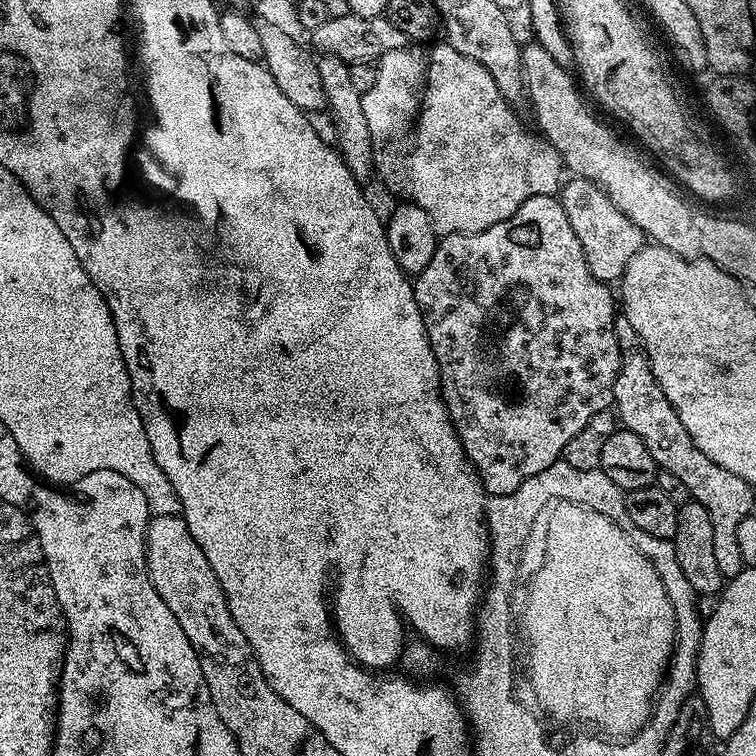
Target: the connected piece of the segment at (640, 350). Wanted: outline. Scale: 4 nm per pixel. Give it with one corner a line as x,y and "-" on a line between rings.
623,314
616,317
616,337
620,347
620,369
614,382
612,404
619,423
634,434
638,434
638,438
642,438
642,442
646,442
646,450
650,450
650,458
654,458
659,471
676,475
682,481
682,486
686,486
689,497
698,501
702,506
706,506
706,514
710,514
710,523
714,525
714,559
718,561
718,570
722,570
725,578
737,576
745,568
742,554
738,550
738,526
742,523
742,518
753,515
753,485
738,478
738,474
730,474
730,470
722,470
722,466
718,466
718,462
706,458
706,454
702,454
702,450
698,450
698,446
694,446
694,438
690,438
690,434
686,434
686,426
682,426
674,406
668,401
666,394
662,394
662,386
654,378
654,370
650,366
648,353
644,350
640,336
634,330
634,326
630,326
630,322

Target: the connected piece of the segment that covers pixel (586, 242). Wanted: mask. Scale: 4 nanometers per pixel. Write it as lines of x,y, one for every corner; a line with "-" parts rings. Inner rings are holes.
579,178
569,181
561,187
558,199
562,210
566,210
566,218
570,218
570,227
574,229
574,234
578,234
578,242
582,242
586,264
590,266
594,278
605,282
619,281
630,258
645,247
644,231
634,226
634,222
630,222
630,218
626,218
626,214
622,214
622,210
618,210
618,206
614,206
614,202
610,202
608,195
594,182

